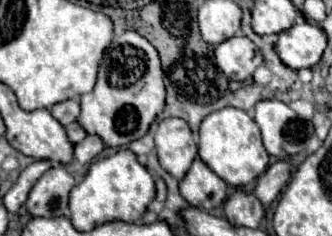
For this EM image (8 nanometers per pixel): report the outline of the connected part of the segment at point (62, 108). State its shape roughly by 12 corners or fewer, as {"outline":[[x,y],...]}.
{"outline":[[78,99],[56,103],[50,111],[66,127],[80,115]]}

